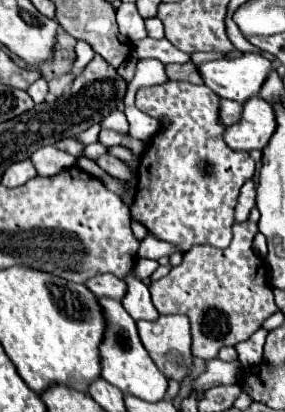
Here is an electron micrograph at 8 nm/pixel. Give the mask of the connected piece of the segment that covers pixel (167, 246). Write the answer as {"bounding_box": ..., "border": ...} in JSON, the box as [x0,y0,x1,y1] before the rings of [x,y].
{"bounding_box":[139,231,176,259],"border":[[[147,231],[147,237],[141,241],[139,247],[139,257],[147,257],[147,259],[161,259],[163,255],[171,255],[175,253],[176,247],[173,243],[161,241],[157,239],[151,231]]]}

